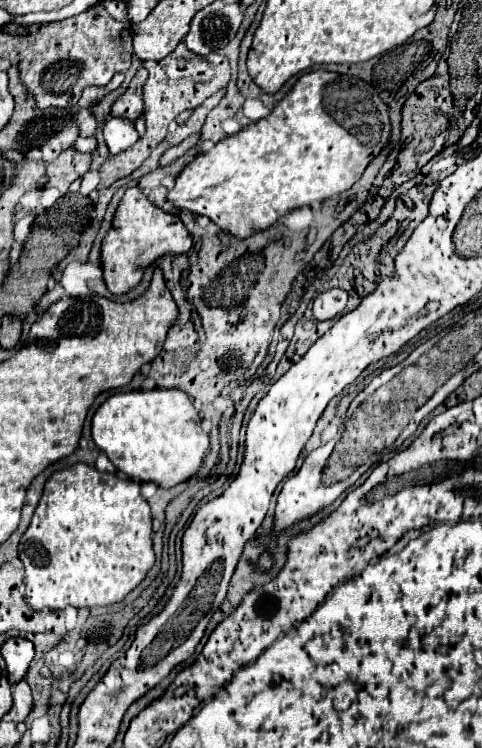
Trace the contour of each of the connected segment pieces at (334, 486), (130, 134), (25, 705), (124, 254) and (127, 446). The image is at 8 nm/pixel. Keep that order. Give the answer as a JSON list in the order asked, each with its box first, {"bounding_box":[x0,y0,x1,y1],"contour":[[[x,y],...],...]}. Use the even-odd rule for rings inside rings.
[{"bounding_box":[276,447,372,531],"contour":[[[320,447],[313,450],[311,453],[308,453],[308,457],[306,457],[304,465],[300,467],[300,471],[298,471],[296,475],[292,475],[292,477],[284,483],[284,487],[282,487],[280,495],[278,495],[278,505],[276,505],[276,531],[286,529],[286,527],[290,527],[292,523],[296,523],[296,521],[300,521],[300,519],[304,519],[304,517],[316,513],[320,507],[326,507],[326,505],[330,505],[332,501],[336,501],[348,487],[352,487],[352,485],[362,477],[362,473],[364,473],[368,467],[372,466],[370,463],[364,463],[354,469],[354,473],[352,473],[348,479],[344,479],[344,481],[334,481],[334,483],[328,485],[328,483],[322,481],[327,460],[328,458],[321,458]]]},{"bounding_box":[104,117,140,155],"contour":[[[108,117],[104,123],[104,139],[110,149],[110,155],[116,155],[132,147],[140,139],[140,135],[134,129],[132,121],[124,117]]]},{"bounding_box":[4,679,32,723],"contour":[[[22,679],[20,683],[16,683],[12,687],[12,693],[14,693],[14,705],[8,711],[8,715],[4,717],[4,721],[22,723],[22,721],[26,721],[28,713],[32,711],[32,691],[30,691],[28,683]]]},{"bounding_box":[100,189,192,295],"contour":[[[126,189],[114,213],[112,229],[102,239],[100,261],[104,271],[104,283],[112,295],[124,295],[140,283],[144,269],[158,257],[188,253],[190,247],[192,237],[178,215],[164,213],[162,209],[158,209],[154,203],[146,199],[146,195],[140,189]]]},{"bounding_box":[92,389,208,489],"contour":[[[172,389],[128,391],[108,397],[92,417],[92,439],[108,455],[114,467],[132,479],[154,481],[170,489],[192,477],[208,451],[208,433],[200,427],[200,415],[192,399]]]}]

